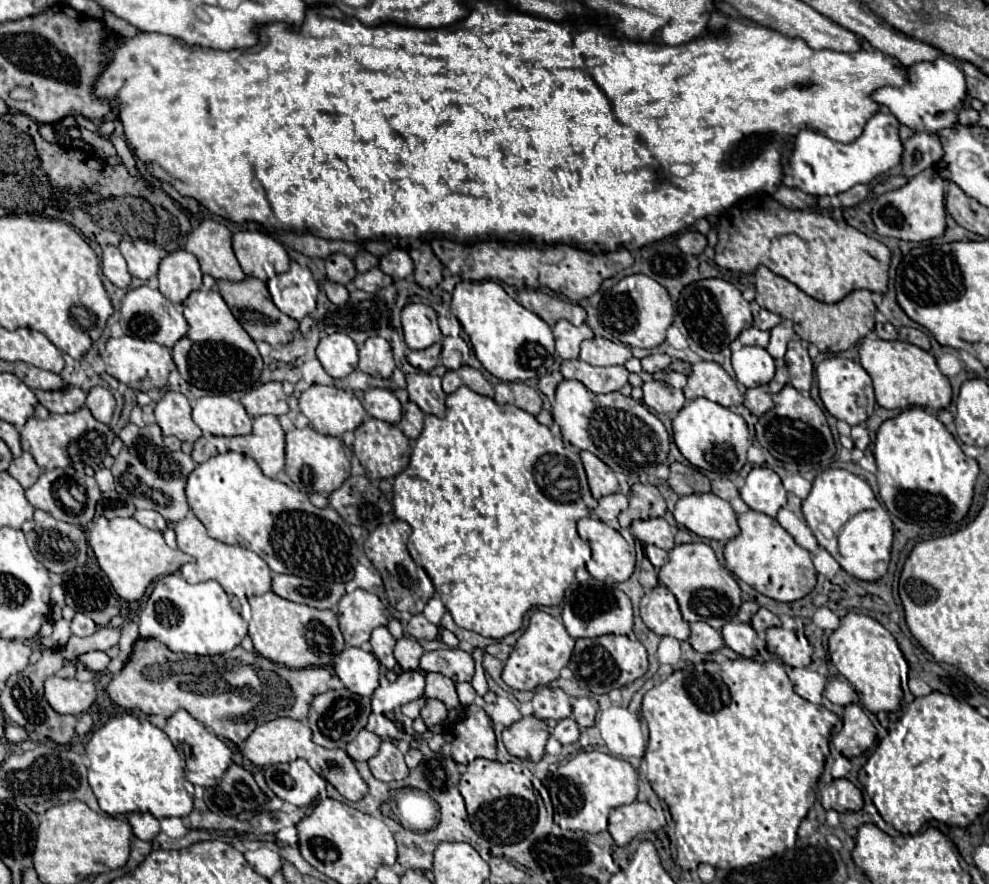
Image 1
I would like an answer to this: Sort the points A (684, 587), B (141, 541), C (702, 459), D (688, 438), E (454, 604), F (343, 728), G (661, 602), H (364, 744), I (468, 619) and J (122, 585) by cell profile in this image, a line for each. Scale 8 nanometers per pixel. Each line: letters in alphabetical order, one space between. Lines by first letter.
A
B J
C D
E I
F
G
H

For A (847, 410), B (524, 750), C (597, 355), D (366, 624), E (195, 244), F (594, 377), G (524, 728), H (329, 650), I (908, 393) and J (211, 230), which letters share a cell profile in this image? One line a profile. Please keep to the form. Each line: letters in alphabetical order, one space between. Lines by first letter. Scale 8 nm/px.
A
B G
C
D
E J
F
H
I

